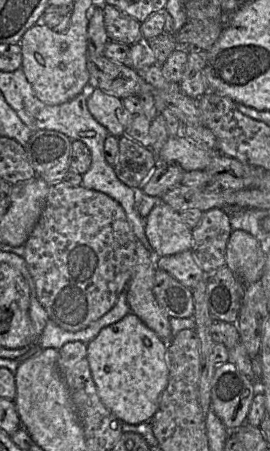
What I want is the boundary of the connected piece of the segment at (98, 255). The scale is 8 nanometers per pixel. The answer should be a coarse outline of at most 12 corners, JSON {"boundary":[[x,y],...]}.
{"boundary":[[51,184],[24,259],[49,319],[79,331],[127,288],[124,209]]}

